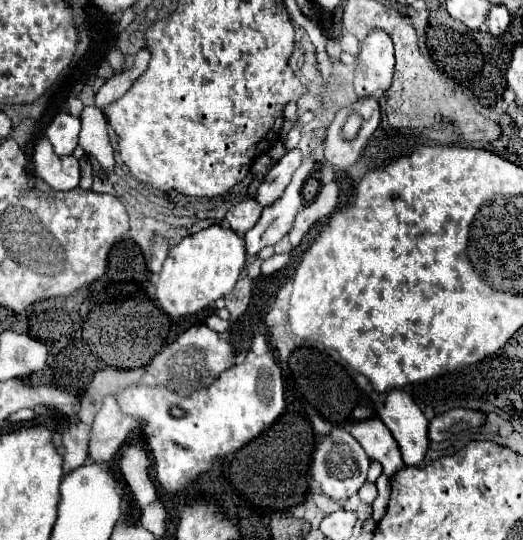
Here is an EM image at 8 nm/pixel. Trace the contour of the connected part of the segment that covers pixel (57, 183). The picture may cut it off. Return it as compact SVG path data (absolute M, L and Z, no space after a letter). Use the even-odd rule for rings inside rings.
M46 138L34 146L34 172L54 190L72 190L80 182L80 162L74 156L56 156Z

